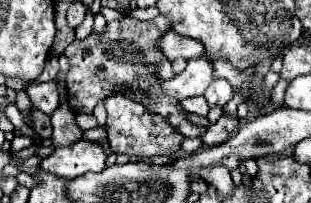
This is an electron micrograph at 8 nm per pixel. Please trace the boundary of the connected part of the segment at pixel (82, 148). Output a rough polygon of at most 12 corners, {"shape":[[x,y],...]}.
{"shape":[[80,139],[54,149],[40,167],[74,179],[106,167],[100,145]]}

